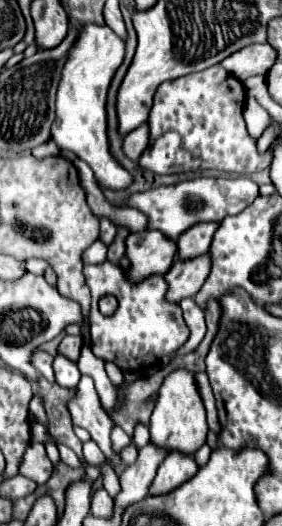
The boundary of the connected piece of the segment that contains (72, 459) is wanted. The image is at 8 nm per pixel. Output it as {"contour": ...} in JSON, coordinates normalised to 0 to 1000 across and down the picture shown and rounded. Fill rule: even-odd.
{"contour":[[[209,848],[209,867],[216,867],[216,875],[223,875],[230,882],[245,882],[245,886],[259,886],[259,890],[280,890],[280,886],[287,886],[273,863],[266,863],[252,852],[238,852],[238,848]]]}

